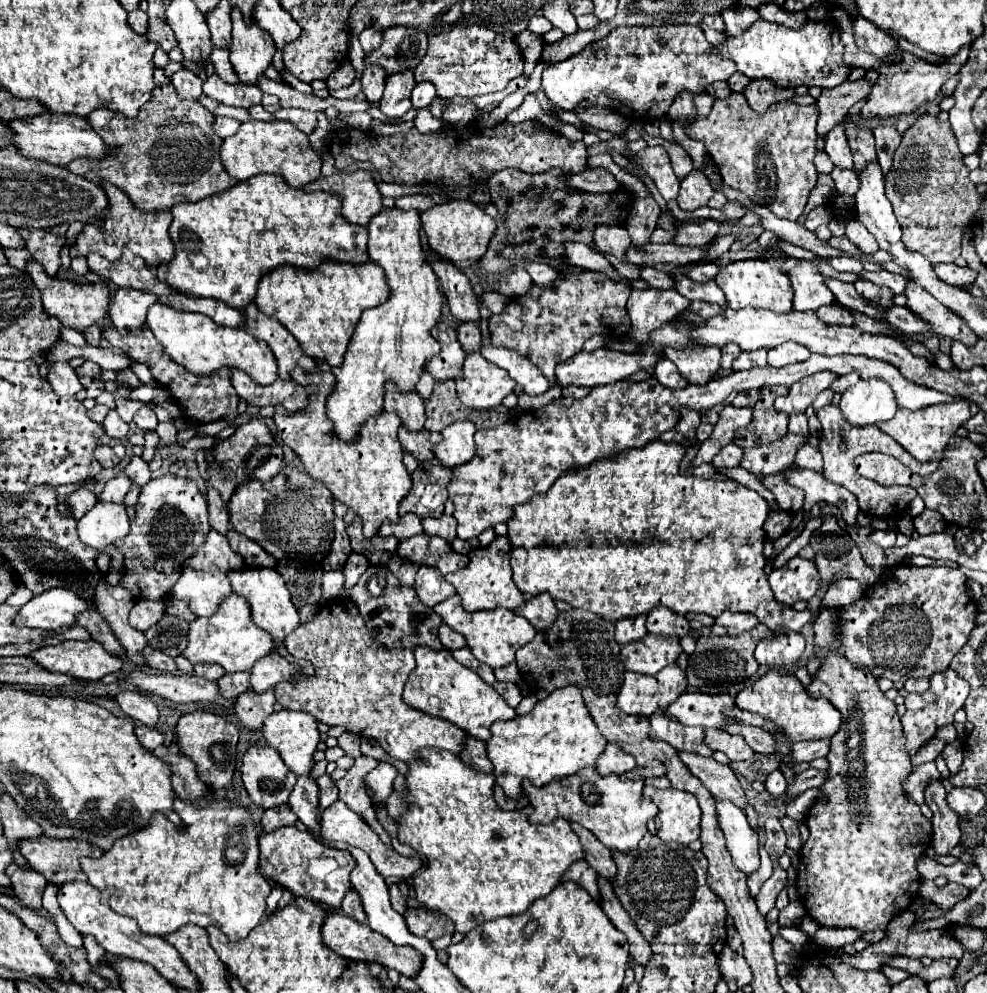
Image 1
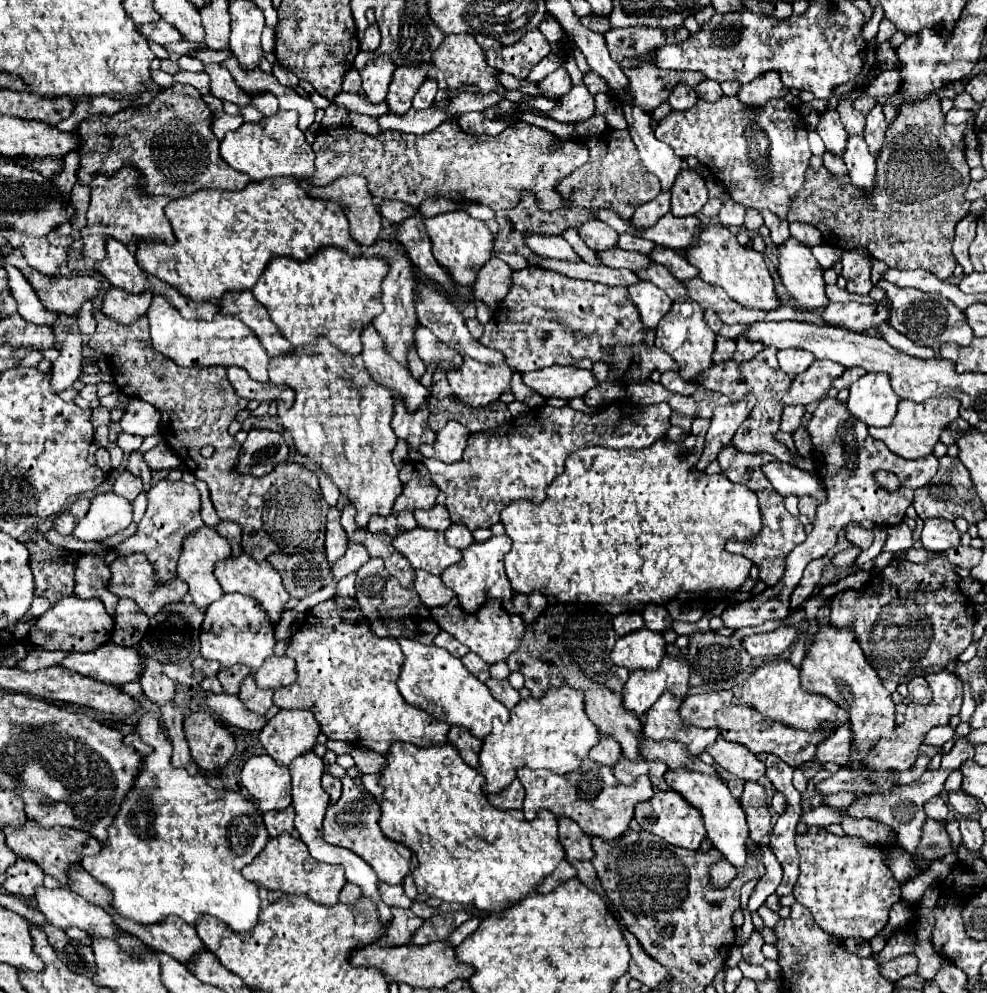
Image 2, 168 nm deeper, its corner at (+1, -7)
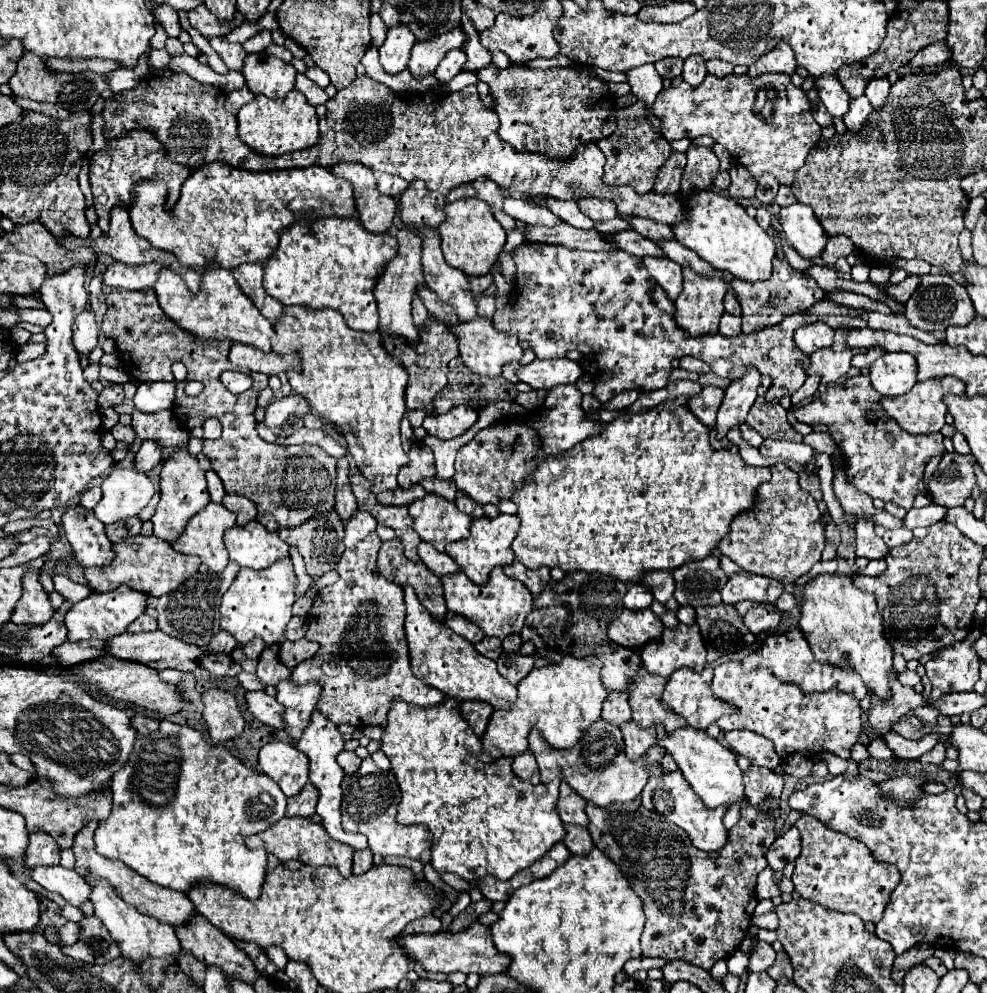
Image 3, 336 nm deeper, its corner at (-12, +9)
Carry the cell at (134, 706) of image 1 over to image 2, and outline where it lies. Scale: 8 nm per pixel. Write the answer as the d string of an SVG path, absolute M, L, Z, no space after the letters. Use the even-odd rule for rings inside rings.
M147 712L139 720L139 736L153 746L153 752L147 754L141 762L141 770L129 790L123 796L121 808L109 824L107 840L101 846L97 856L81 858L81 866L97 878L101 884L113 890L113 908L139 924L157 924L167 916L179 916L187 924L203 914L217 916L231 930L245 932L257 924L261 910L261 900L257 884L243 878L241 870L247 866L267 844L267 828L263 824L263 812L257 804L233 790L211 788L207 776L191 776L185 768L171 766L171 744L165 732L161 730L157 718Z

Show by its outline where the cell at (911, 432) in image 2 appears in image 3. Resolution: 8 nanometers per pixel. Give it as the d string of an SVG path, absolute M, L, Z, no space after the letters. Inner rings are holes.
M934 378L934 380L926 380L926 382L916 382L914 388L910 392L906 392L906 396L900 396L898 400L880 400L882 408L886 410L886 414L890 418L894 418L902 430L906 430L908 434L932 434L932 432L940 432L940 428L946 424L946 412L948 406L944 404L944 396L946 394L966 394L966 384L962 384L962 380L958 378Z

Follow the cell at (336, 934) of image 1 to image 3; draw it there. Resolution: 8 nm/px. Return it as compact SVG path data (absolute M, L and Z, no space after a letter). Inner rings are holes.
M474 922L470 924L466 930L462 932L436 932L436 934L414 934L414 936L400 936L396 938L396 942L406 950L406 954L420 962L422 968L426 972L444 972L444 974L450 974L450 972L464 972L464 974L470 974L470 972L476 972L480 976L484 974L498 974L502 972L502 968L506 968L506 956L502 956L492 940L490 940L490 928L480 924L480 922Z

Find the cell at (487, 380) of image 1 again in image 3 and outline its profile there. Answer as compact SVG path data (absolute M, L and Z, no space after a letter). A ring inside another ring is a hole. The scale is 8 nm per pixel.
M478 316L478 320L470 320L470 324L458 324L452 332L456 334L456 338L460 342L460 358L462 358L464 366L470 368L478 376L490 376L490 378L500 376L502 368L510 362L520 362L522 352L524 352L518 344L518 338L506 336L506 334L494 330L490 324L490 318Z

